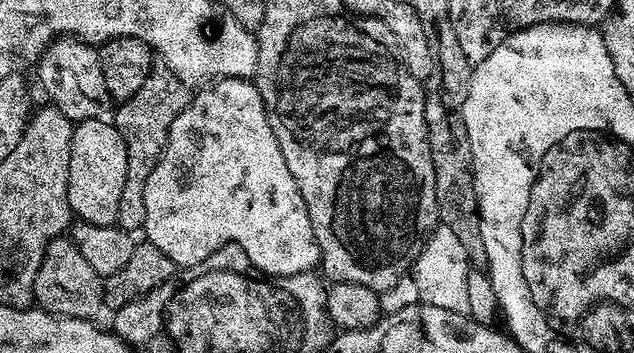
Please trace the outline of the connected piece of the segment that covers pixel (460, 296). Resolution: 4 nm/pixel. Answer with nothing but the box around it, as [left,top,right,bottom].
[379,224,469,316]

